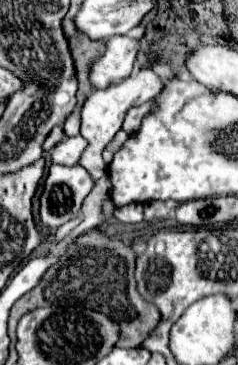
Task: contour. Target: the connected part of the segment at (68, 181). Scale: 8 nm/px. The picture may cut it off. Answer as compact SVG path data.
M56 165L48 169L48 179L40 199L40 219L46 227L60 227L80 213L82 201L94 187L90 173L76 165Z

